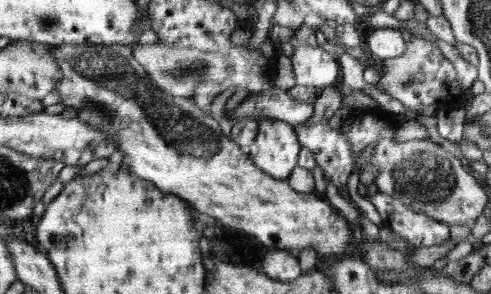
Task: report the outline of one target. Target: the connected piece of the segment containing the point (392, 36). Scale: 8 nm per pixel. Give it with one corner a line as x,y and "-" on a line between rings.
379,28
364,32
363,46
375,60
382,60
402,56
407,44
402,37
402,31

